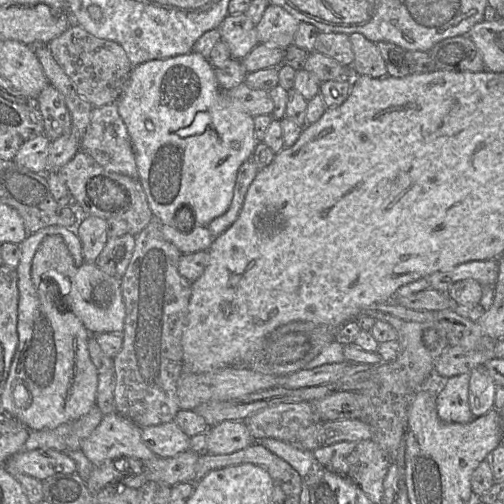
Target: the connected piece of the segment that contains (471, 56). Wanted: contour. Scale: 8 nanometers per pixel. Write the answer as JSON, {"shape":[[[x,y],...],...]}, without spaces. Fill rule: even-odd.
{"shape":[[[468,35],[446,38],[428,51],[436,69],[479,72],[485,68],[481,52]]]}

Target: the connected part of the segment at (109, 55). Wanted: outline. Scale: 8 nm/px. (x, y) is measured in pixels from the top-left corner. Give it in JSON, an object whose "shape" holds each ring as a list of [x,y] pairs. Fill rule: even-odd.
{"shape":[[[72,23],[65,32],[52,39],[47,45],[83,99],[94,107],[117,102],[133,68],[119,43],[98,38],[78,24]]]}

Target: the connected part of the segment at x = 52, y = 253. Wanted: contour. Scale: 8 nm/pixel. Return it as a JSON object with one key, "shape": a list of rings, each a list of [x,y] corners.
{"shape":[[[46,236],[37,247],[32,260],[31,272],[33,276],[40,276],[42,280],[51,280],[62,298],[61,306],[73,306],[71,289],[67,277],[73,283],[77,272],[73,257],[61,236]]]}

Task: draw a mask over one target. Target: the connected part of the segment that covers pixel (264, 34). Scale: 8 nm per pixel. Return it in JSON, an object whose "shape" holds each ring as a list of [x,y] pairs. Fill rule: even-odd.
{"shape":[[[269,4],[256,25],[259,43],[286,49],[293,44],[299,21],[282,7]]]}

